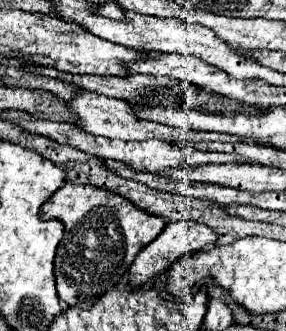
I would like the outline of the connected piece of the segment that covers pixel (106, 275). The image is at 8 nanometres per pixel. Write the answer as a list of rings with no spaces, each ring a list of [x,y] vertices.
[[[70,182],[58,188],[48,202],[42,204],[40,216],[44,220],[60,220],[64,224],[64,238],[60,240],[54,258],[54,276],[58,296],[70,308],[88,308],[96,298],[100,298],[100,294],[106,294],[116,286],[128,272],[136,254],[164,228],[164,220],[160,216],[138,210],[118,194]]]

